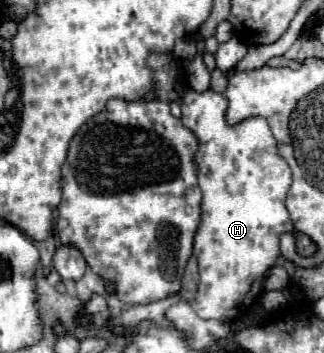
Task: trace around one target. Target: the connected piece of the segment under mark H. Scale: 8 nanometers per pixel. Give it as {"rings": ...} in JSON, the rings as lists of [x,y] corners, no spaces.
{"rings":[[[151,54],[149,66],[155,70],[157,98],[173,102],[183,98],[183,124],[199,138],[199,188],[203,192],[201,224],[195,234],[193,254],[199,262],[199,290],[191,304],[205,320],[233,320],[249,308],[271,266],[279,256],[279,236],[293,228],[285,208],[291,186],[291,170],[277,154],[275,138],[265,118],[249,118],[237,126],[225,124],[227,98],[207,90],[197,94],[179,82],[181,70],[171,54]]]}

